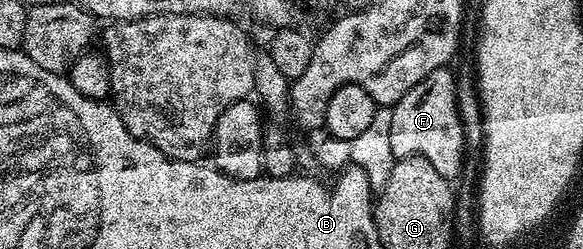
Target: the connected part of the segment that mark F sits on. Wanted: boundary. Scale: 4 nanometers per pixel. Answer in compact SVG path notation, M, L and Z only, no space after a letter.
M450 68L435 69L417 87L405 91L405 95L393 106L393 131L389 139L393 143L393 155L400 157L424 157L443 177L455 179L463 169L463 121L459 118L459 89Z

